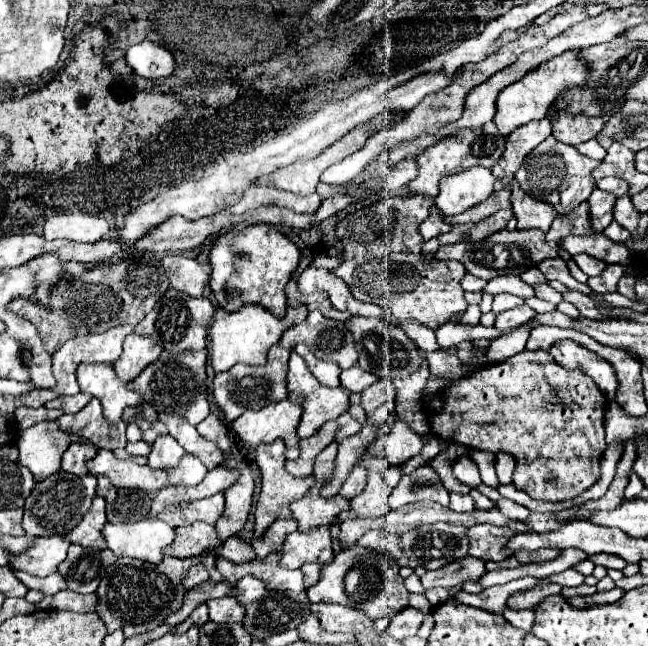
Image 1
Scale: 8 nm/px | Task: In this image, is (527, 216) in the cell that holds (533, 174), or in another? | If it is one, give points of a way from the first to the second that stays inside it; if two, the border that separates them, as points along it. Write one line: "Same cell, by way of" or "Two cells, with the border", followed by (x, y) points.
Two cells, with the border (512, 180), (519, 182), (522, 190), (532, 196), (532, 198), (552, 204), (559, 214)

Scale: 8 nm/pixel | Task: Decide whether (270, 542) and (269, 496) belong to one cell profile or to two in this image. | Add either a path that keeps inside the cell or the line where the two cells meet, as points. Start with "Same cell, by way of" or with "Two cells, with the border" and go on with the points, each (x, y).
Two cells, with the border (255, 537), (263, 536), (266, 533), (266, 530), (276, 520), (290, 519), (293, 517)

